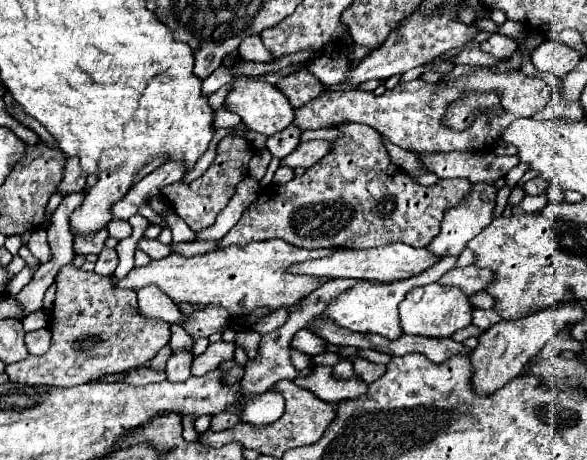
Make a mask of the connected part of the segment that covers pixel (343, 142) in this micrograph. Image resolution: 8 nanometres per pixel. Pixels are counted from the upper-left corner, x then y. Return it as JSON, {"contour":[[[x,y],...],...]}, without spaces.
{"contour":[[[344,124],[340,126],[344,134],[334,142],[334,150],[324,156],[318,164],[308,168],[302,176],[290,180],[288,184],[270,184],[262,188],[256,202],[252,202],[238,224],[220,240],[220,248],[232,244],[248,244],[270,238],[282,238],[300,248],[334,248],[334,246],[354,246],[354,248],[374,248],[386,246],[392,242],[404,242],[408,246],[426,248],[432,238],[440,232],[440,222],[444,212],[452,206],[458,206],[464,196],[470,192],[468,180],[440,180],[434,186],[418,186],[404,172],[398,170],[390,158],[386,148],[380,144],[380,134],[364,124]]]}

